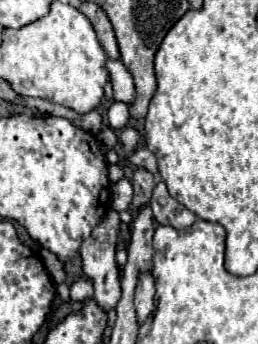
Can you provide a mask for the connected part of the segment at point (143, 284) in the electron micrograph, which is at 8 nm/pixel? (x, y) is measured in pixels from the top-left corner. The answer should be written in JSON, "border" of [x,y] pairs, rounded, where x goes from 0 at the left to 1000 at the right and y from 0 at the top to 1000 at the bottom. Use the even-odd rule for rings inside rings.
{"border":[[[581,797],[543,802],[543,826],[527,831],[519,890],[527,890],[527,924],[535,942],[550,942],[597,901],[597,808]]]}

